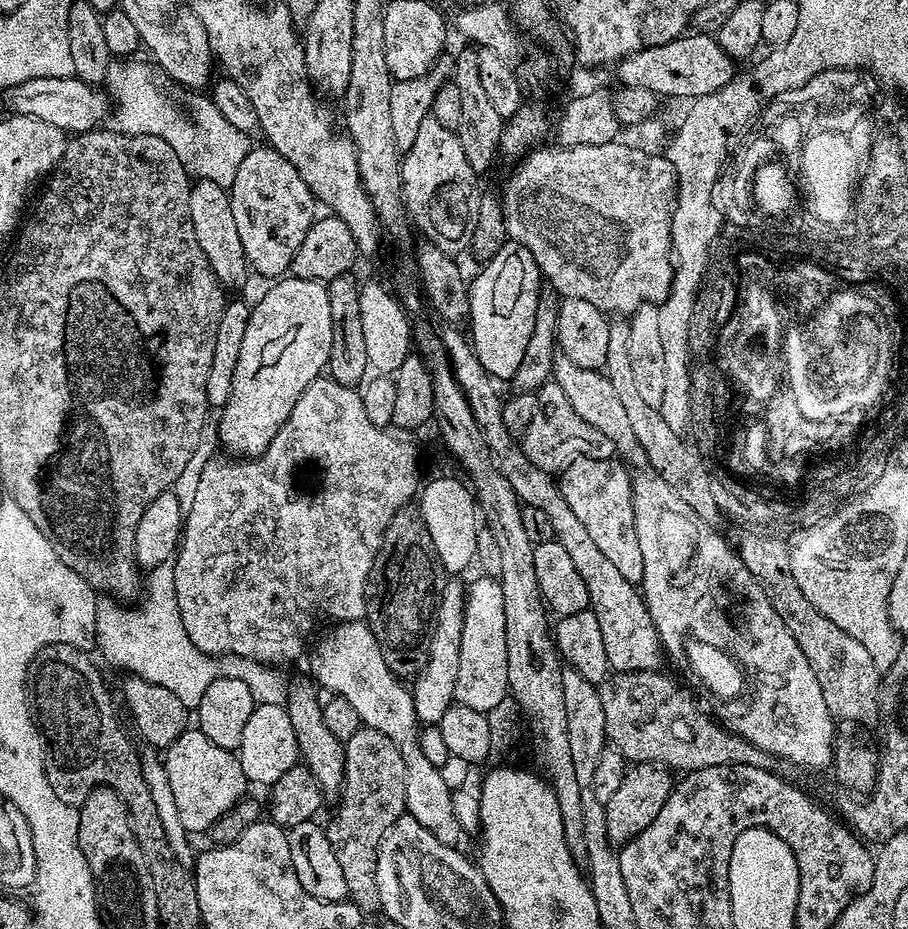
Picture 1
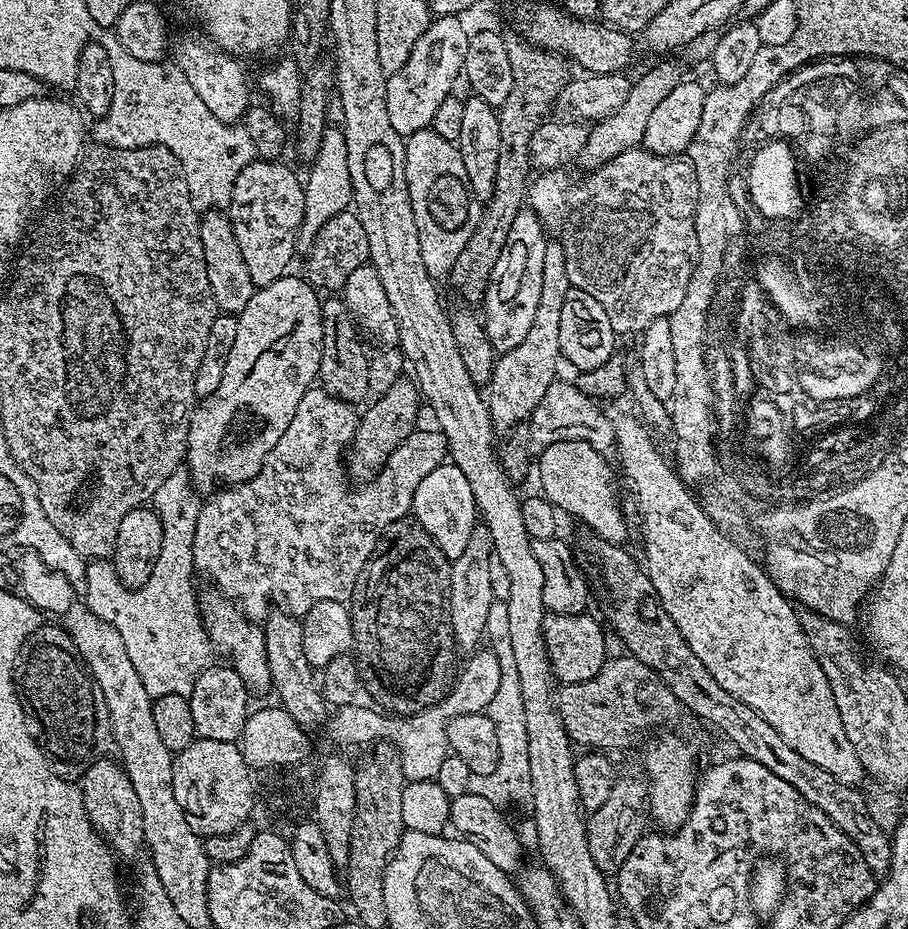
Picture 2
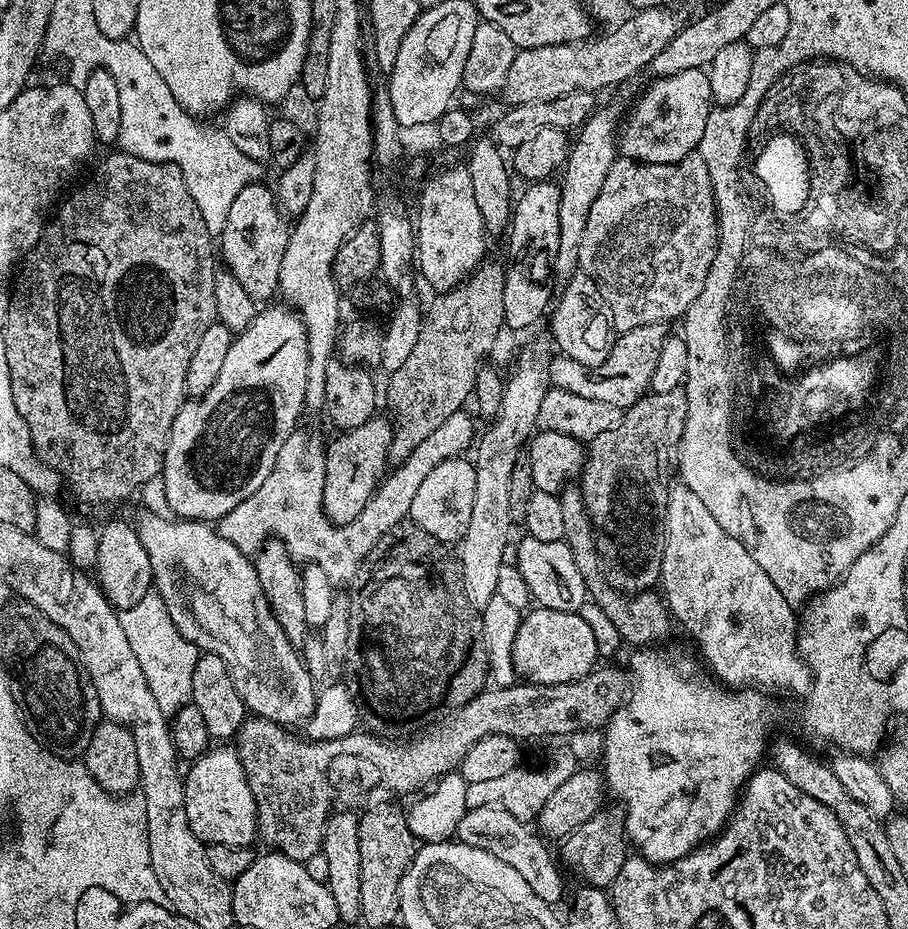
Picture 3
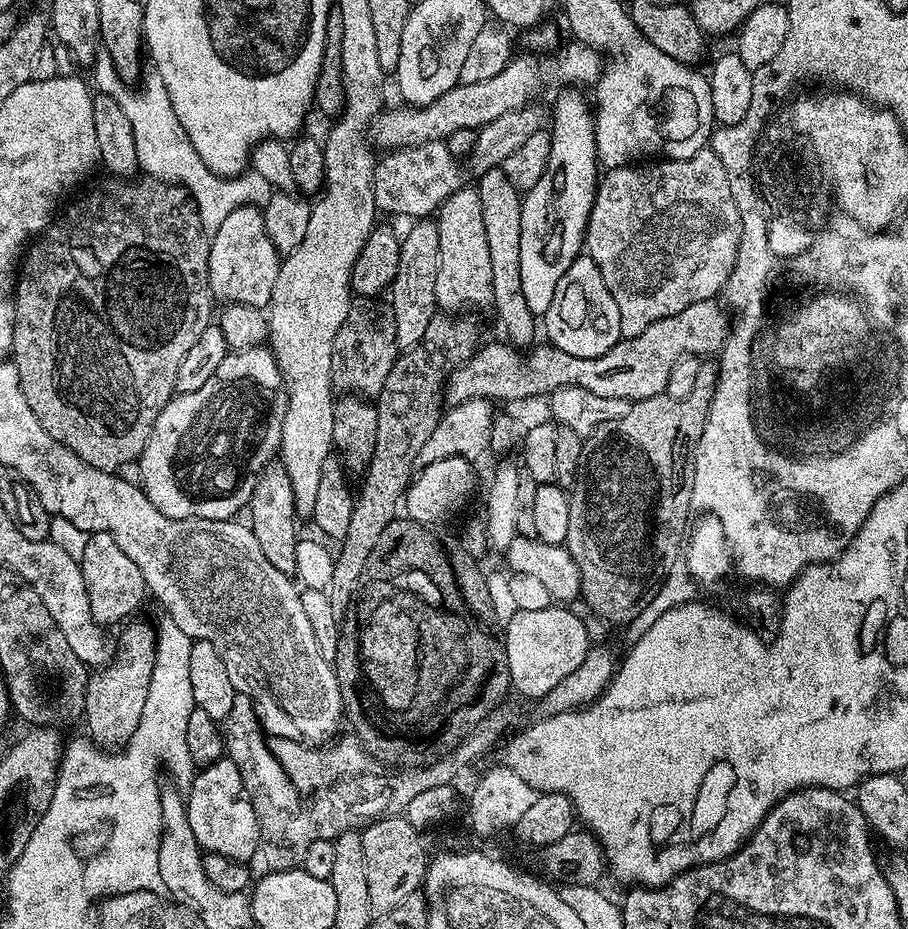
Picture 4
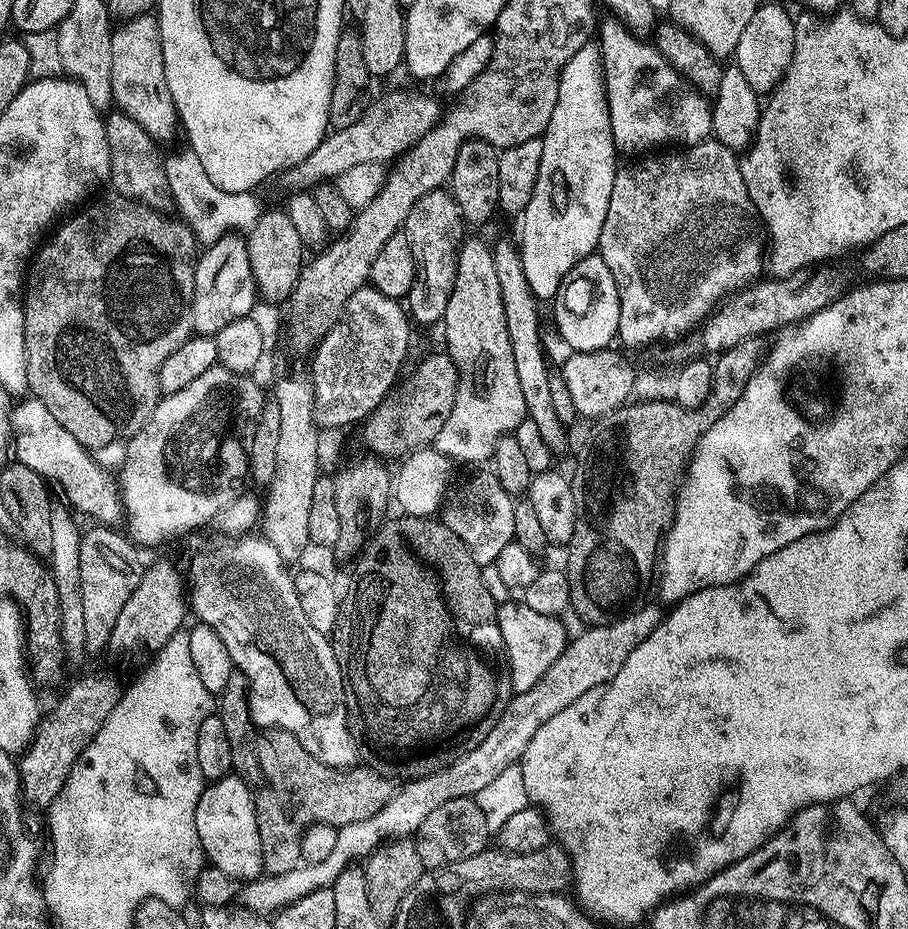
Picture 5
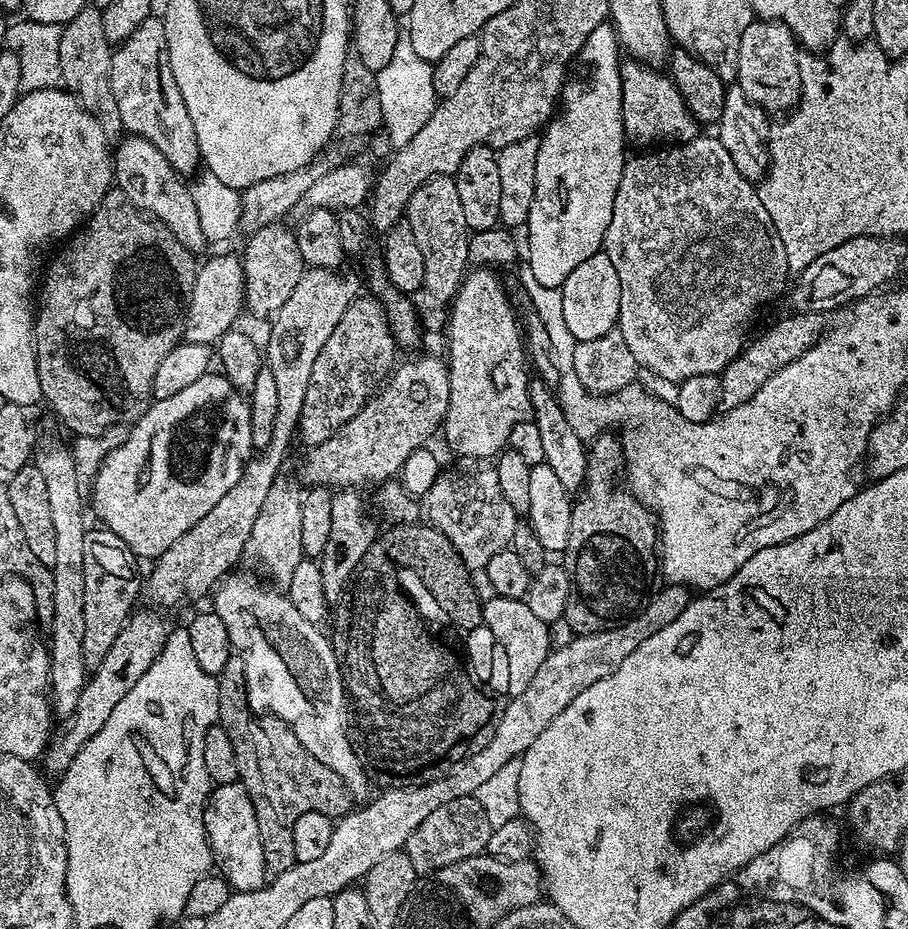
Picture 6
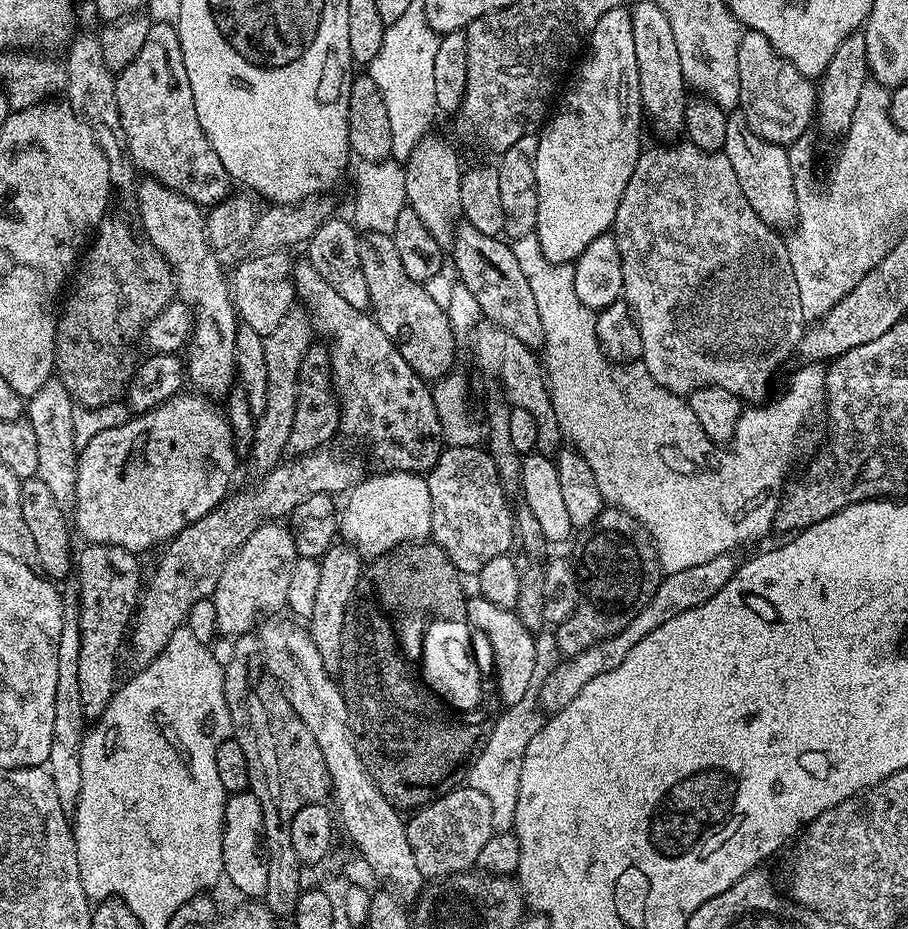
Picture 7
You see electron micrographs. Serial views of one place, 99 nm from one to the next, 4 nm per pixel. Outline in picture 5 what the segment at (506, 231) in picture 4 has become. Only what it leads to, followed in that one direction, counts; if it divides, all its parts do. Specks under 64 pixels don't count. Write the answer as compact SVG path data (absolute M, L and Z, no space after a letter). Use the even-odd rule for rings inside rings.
M508 240L491 245L494 271L498 274L498 286L502 290L502 310L506 310L506 330L510 334L510 350L514 350L515 369L518 372L519 388L525 399L527 419L538 422L542 438L552 447L553 453L560 454L566 440L566 428L554 414L554 401L550 399L550 378L553 373L544 361L544 340L540 337L540 312L536 295L526 282L526 270L522 270L519 247Z

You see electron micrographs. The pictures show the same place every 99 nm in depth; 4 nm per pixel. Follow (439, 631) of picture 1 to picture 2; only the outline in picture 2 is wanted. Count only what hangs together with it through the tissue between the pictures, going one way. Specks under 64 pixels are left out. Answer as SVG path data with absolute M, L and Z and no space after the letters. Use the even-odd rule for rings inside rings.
M478 526L473 530L470 542L466 542L466 550L462 550L459 558L452 561L452 588L448 592L446 616L450 621L452 639L461 649L475 649L485 639L486 614L490 614L490 606L494 603L490 590L490 562L493 558L492 538L488 529Z

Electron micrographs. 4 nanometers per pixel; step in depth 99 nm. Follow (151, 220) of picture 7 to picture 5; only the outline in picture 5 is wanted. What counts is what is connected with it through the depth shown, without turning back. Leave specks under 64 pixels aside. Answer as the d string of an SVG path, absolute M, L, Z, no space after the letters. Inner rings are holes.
M112 110L104 116L104 129L106 130L106 142L110 146L110 184L113 184L115 195L125 196L131 200L137 200L143 204L149 204L152 208L160 208L163 200L169 199L168 183L164 173L164 159L161 152L156 150L157 141L134 118L119 110Z

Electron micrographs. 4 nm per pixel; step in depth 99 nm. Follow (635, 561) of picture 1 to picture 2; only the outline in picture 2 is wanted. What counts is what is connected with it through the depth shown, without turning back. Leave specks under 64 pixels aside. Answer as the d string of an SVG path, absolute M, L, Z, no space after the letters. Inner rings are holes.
M554 442L554 446L544 448L538 456L539 491L553 508L582 520L595 537L620 546L628 536L628 524L624 521L624 512L616 497L612 468L604 456L607 455L601 449L586 442Z

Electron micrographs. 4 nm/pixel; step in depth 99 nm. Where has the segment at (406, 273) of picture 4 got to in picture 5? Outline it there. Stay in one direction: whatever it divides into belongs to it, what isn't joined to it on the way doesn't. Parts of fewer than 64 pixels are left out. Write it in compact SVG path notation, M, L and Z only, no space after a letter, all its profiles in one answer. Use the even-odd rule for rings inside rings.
M436 188L430 194L422 194L410 210L403 231L410 242L410 250L416 263L417 283L412 285L406 297L406 311L413 321L420 324L439 325L446 314L446 302L450 302L452 283L456 277L456 253L460 251L462 217L451 191Z

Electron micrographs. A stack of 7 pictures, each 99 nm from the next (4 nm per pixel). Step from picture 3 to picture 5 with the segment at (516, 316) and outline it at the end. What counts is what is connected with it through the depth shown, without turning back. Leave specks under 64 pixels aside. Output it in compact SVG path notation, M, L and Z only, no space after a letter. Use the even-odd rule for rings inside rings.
M589 42L582 46L582 50L578 50L578 54L574 54L574 58L570 58L566 62L566 66L560 72L558 103L554 105L554 114L550 114L550 122L546 126L542 137L542 166L538 166L538 182L534 186L534 194L530 198L530 202L525 206L522 213L524 225L520 228L518 247L522 258L522 270L526 270L526 282L530 282L530 290L536 295L537 301L551 302L555 300L566 274L570 274L570 270L574 270L574 266L578 266L578 262L582 262L582 258L593 255L599 249L602 222L606 222L606 209L610 207L610 190L614 190L614 178L618 171L616 160L618 161L618 153L610 130L610 110L608 109L608 99L606 98L604 63L600 57L600 45L596 42Z

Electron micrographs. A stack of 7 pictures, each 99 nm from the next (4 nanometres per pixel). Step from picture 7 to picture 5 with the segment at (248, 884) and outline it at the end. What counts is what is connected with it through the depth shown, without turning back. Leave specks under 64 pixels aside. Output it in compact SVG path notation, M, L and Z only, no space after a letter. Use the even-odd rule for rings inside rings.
M229 774L223 776L221 780L211 781L198 798L198 806L194 814L194 826L198 826L198 842L203 859L211 867L223 870L226 874L230 874L230 878L241 882L255 880L264 872L264 851L257 818L258 800L250 784L248 789L248 784L244 780L247 779L236 774Z

